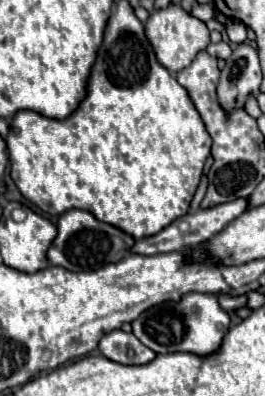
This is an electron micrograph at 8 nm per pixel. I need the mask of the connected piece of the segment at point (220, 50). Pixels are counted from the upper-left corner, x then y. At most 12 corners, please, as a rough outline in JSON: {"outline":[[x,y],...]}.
{"outline":[[225,41],[211,43],[207,53],[215,59],[227,59],[231,47]]}

